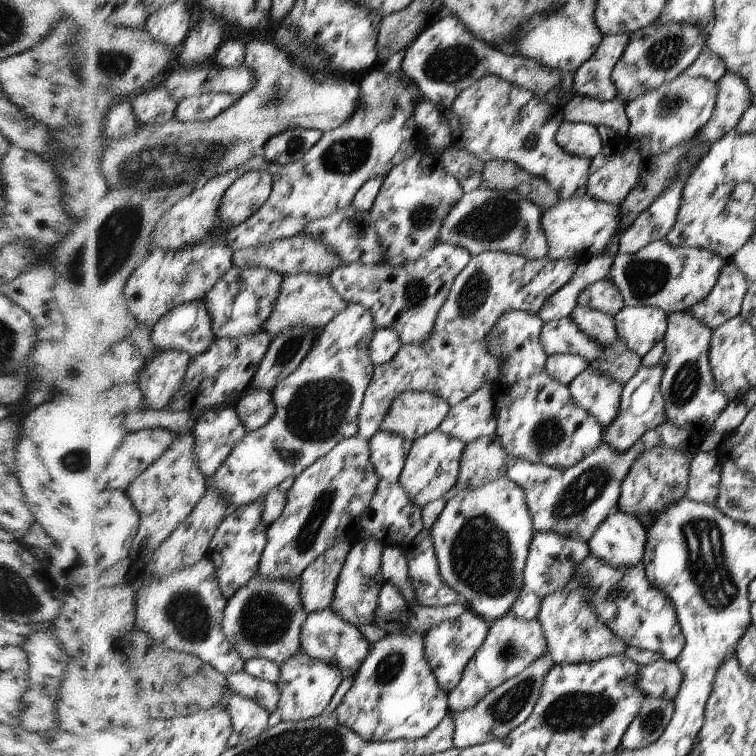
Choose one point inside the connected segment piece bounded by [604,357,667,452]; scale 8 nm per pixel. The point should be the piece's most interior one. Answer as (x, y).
(642, 408)

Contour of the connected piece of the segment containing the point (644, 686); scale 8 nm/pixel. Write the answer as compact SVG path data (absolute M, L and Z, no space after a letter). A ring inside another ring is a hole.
M665 659L642 665L637 674L636 687L642 695L673 701L683 677L676 661Z

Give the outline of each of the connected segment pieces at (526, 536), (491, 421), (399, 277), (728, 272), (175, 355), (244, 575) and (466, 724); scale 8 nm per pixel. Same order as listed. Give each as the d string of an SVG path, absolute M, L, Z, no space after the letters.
M503 476L478 489L459 490L454 498L446 502L444 511L431 528L442 579L459 592L468 610L488 623L499 620L512 610L514 602L525 591L525 562L529 557L534 530L525 490L512 479Z
M485 385L465 401L451 406L439 430L465 444L494 435L497 413L491 386Z
M438 242L433 249L430 249L416 262L409 261L406 265L399 266L389 266L387 263L376 265L364 265L360 262L342 263L328 278L347 304L359 303L368 308L372 312L373 322L377 324L378 328L392 328L397 331L403 345L407 343L417 345L429 341L433 337L437 318L452 292L453 283L458 274L461 274L462 270L469 265L472 258L473 256L464 247Z
M732 259L727 260L709 297L689 308L687 312L713 332L741 314L748 289L749 282L745 275L735 266Z
M160 349L154 358L148 360L140 381L146 409L174 409L184 389L191 358L188 352Z
M267 497L246 507L233 509L218 530L217 537L214 538L210 548L209 556L217 564L221 588L229 600L240 588L260 574L261 561L269 544L270 526L263 520L266 502Z
M547 653L519 673L517 677L510 678L509 681L486 694L486 697L483 697L473 709L450 712L453 723L453 747L469 749L475 745L509 737L511 732L532 716L540 700L546 674L553 669L553 666L553 659Z

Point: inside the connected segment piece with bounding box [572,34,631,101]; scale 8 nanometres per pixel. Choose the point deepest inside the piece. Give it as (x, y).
(593, 80)

